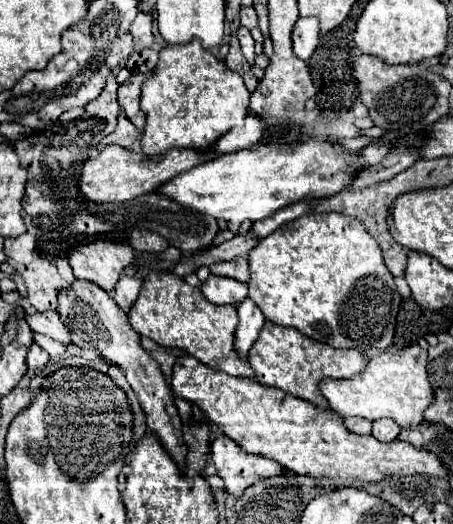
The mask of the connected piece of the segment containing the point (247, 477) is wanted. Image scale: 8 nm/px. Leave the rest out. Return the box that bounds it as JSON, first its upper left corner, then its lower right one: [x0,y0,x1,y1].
[211,436,283,496]

